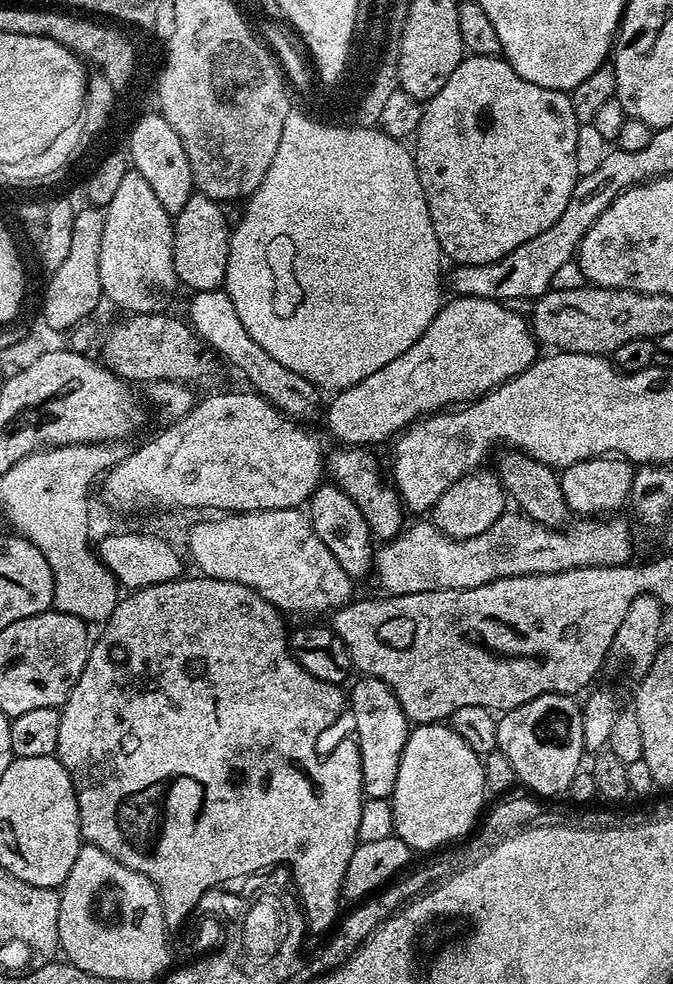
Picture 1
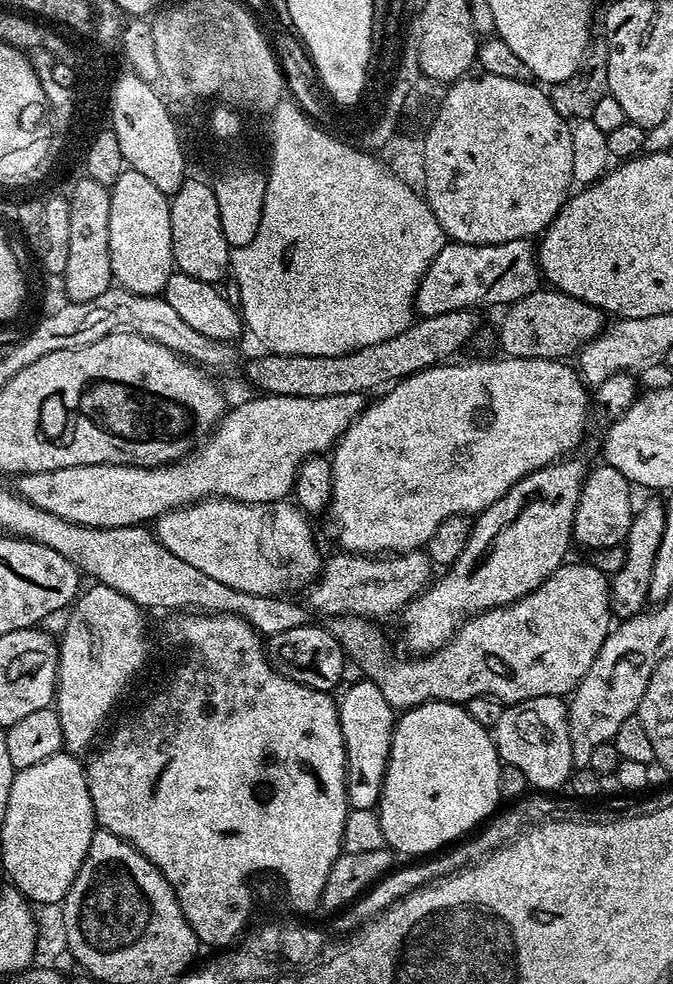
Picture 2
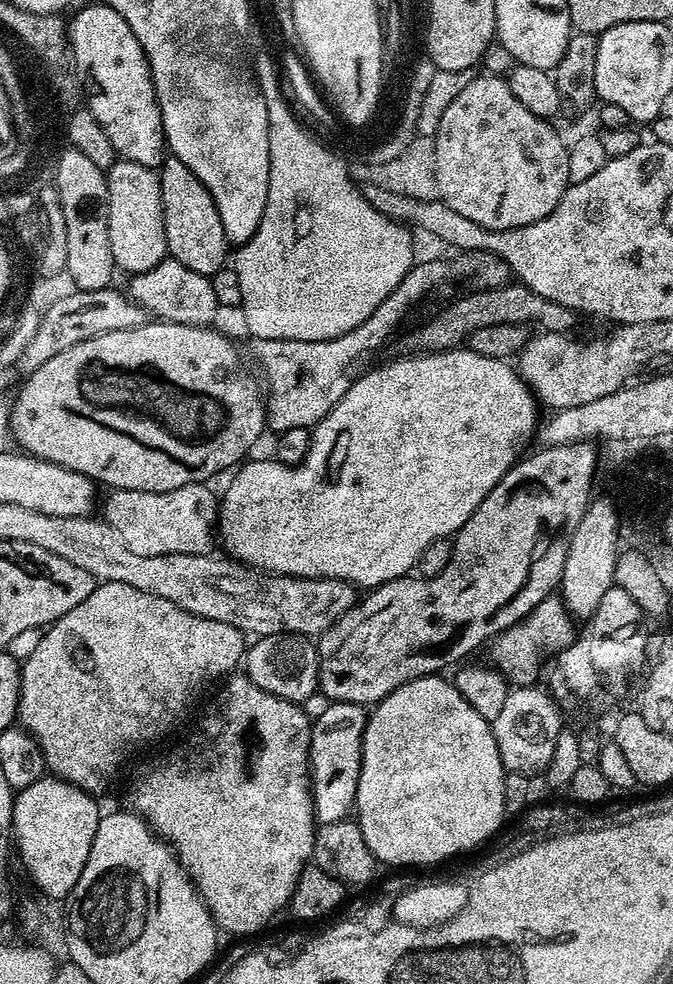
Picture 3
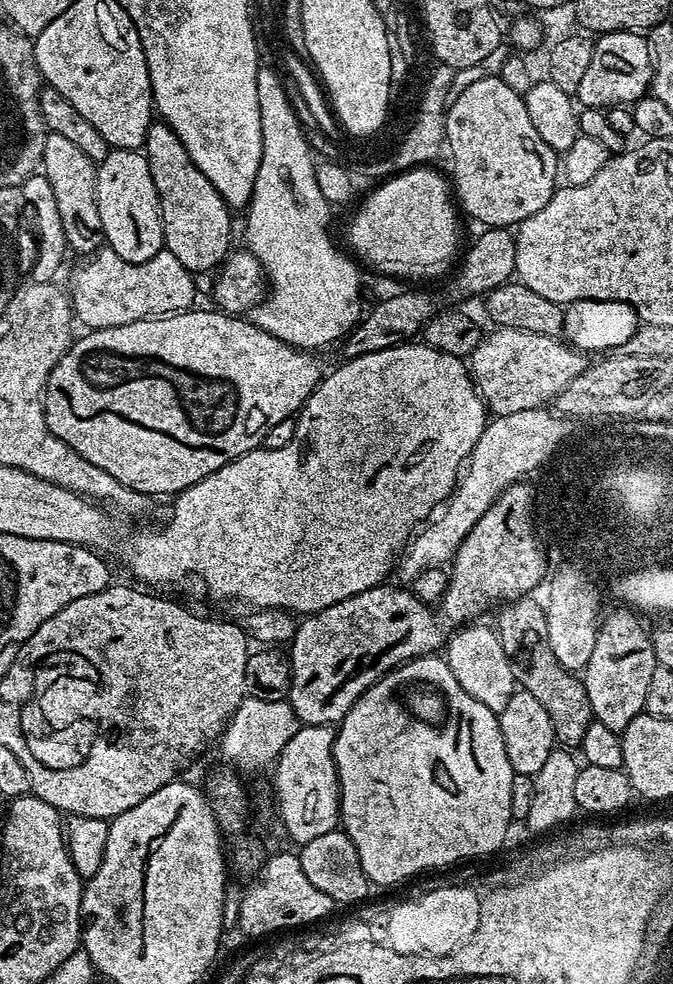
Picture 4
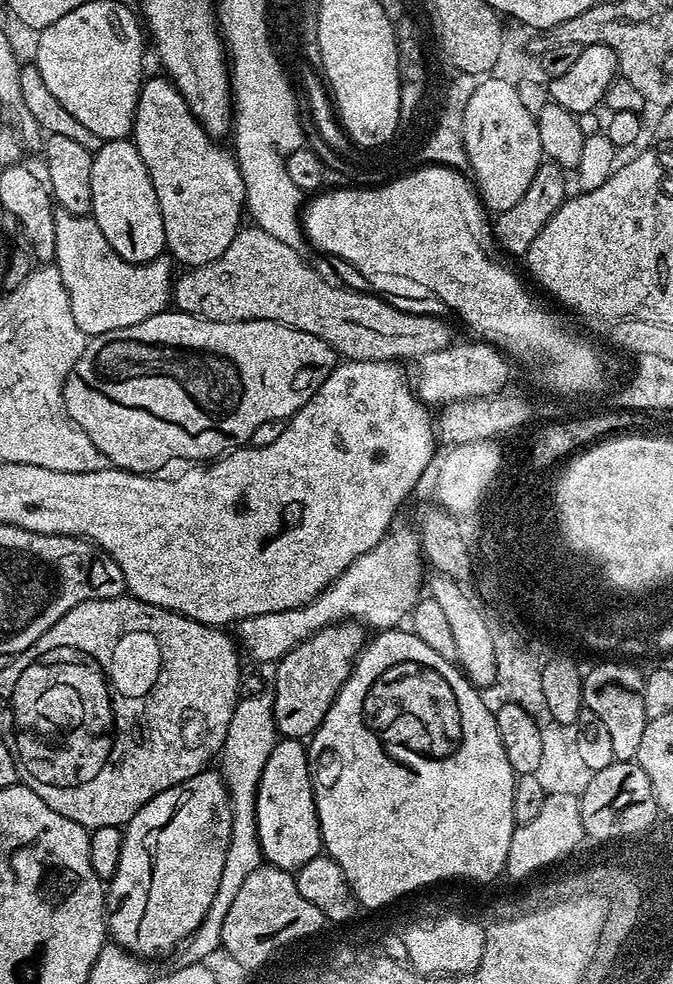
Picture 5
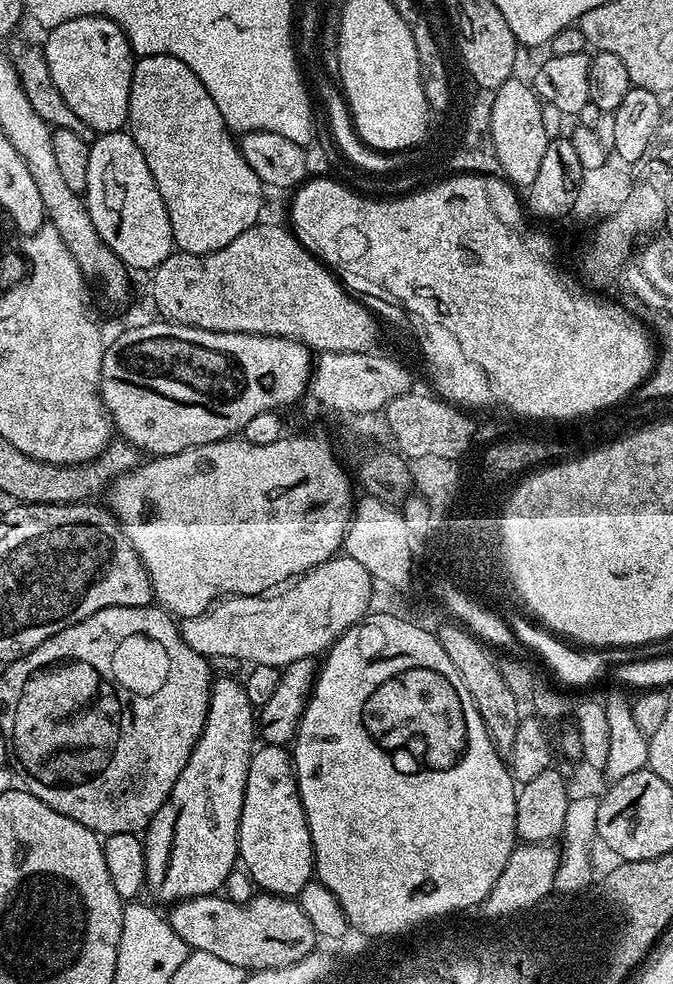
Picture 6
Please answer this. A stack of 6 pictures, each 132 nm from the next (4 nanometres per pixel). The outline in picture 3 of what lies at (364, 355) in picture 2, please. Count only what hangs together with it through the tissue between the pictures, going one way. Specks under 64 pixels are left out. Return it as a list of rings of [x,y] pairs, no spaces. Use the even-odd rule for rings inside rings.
[[[509,282],[498,286],[497,288],[481,288],[477,287],[476,292],[472,292],[469,296],[464,296],[461,300],[453,302],[449,308],[441,310],[437,316],[429,318],[425,324],[420,324],[408,337],[404,340],[403,351],[408,354],[423,354],[426,352],[449,352],[452,348],[459,348],[467,341],[470,334],[474,334],[474,330],[480,330],[482,326],[502,326],[503,324],[522,324],[525,326],[533,326],[532,324],[541,324],[544,332],[562,332],[571,333],[573,309],[562,306],[553,300],[542,298],[534,290],[527,288],[525,284],[519,282]]]

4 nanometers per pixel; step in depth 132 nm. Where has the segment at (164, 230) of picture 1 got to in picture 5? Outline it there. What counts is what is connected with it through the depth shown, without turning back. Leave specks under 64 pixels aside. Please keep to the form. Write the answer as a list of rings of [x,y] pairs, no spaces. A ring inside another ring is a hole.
[[[131,139],[105,140],[92,158],[90,170],[90,194],[92,195],[91,217],[96,225],[106,234],[106,242],[114,246],[114,250],[126,262],[145,264],[158,258],[165,251],[164,231],[162,230],[162,210],[158,210],[158,194],[154,194],[154,182],[150,182],[150,174],[146,170],[146,162],[142,162],[142,154],[138,154],[136,145]]]

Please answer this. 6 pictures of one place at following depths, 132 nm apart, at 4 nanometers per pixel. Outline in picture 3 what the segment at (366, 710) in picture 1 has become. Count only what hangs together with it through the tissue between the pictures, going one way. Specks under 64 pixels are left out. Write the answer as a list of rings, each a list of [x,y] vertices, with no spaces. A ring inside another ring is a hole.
[[[329,703],[321,716],[312,720],[308,762],[312,774],[312,805],[320,824],[347,820],[353,815],[362,770],[362,742],[369,713],[365,705]]]

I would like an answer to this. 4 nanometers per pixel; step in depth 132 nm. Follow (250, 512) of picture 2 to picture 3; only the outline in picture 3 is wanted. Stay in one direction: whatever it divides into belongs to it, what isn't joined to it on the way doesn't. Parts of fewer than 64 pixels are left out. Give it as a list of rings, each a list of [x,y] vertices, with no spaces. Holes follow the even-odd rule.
[[[207,483],[187,484],[186,486],[178,486],[178,490],[166,490],[165,492],[143,492],[142,490],[122,490],[117,488],[107,493],[108,497],[103,497],[102,508],[104,504],[103,519],[108,521],[114,530],[118,530],[118,534],[122,538],[122,542],[126,542],[126,546],[130,546],[130,550],[134,550],[134,554],[146,554],[147,556],[161,556],[162,554],[194,554],[195,556],[206,556],[213,551],[212,540],[214,544],[214,529],[218,524],[218,496],[208,489]]]

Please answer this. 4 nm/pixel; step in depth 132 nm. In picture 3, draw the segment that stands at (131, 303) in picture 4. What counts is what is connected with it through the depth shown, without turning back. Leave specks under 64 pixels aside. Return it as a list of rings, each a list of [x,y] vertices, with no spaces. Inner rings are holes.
[[[166,258],[145,272],[135,273],[126,287],[127,295],[145,313],[170,324],[189,324],[199,328],[211,325],[216,316],[216,288],[209,277],[198,274],[182,262]]]

